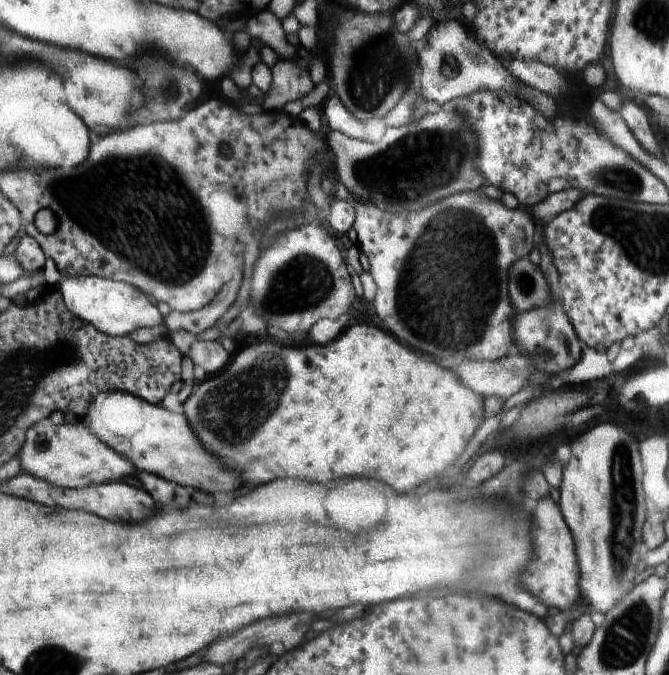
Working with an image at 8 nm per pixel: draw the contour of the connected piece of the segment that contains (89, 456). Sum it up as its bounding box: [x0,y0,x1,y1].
[19,419,139,488]

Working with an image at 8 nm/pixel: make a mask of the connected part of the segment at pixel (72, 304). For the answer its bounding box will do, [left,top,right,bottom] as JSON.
[59,276,164,336]

